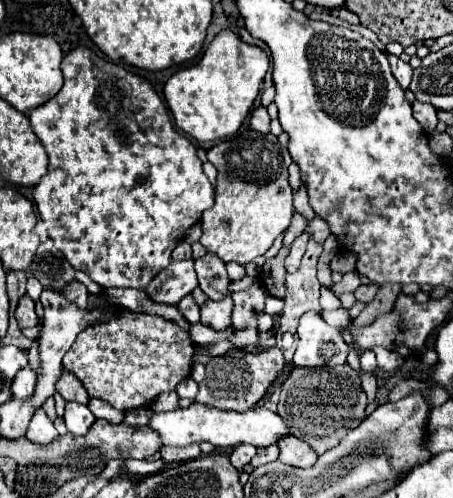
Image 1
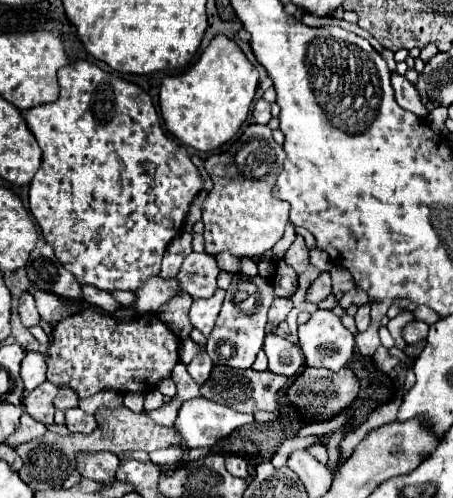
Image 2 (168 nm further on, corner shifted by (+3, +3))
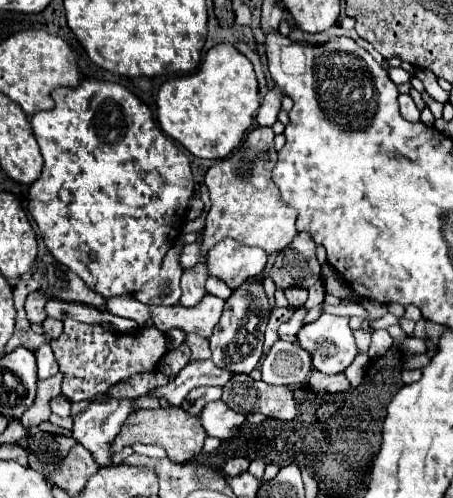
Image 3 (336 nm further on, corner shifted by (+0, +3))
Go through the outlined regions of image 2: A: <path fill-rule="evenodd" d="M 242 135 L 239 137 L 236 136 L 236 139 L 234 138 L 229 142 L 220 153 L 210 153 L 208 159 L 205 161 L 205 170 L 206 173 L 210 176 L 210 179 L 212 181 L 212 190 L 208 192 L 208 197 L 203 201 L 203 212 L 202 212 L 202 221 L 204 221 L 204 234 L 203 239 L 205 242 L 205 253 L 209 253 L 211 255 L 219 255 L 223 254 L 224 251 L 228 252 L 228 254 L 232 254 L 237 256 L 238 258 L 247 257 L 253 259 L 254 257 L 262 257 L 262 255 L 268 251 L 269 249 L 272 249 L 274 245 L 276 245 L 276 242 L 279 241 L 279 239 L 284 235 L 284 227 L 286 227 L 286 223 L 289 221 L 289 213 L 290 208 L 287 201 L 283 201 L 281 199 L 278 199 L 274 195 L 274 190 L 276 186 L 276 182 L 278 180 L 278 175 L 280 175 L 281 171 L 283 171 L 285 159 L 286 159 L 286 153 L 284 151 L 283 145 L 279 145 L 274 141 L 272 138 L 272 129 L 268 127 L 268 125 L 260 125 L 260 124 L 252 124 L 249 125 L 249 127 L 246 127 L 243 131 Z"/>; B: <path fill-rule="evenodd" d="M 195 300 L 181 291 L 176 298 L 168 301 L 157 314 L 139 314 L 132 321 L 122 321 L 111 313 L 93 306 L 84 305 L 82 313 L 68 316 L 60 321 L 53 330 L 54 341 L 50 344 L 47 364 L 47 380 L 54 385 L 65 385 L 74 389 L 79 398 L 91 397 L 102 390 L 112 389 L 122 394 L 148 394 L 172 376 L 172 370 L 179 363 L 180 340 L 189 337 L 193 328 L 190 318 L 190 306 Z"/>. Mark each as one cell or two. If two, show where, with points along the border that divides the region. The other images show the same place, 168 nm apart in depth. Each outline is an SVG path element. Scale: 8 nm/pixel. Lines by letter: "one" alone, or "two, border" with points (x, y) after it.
A: one
B: two, border (157, 314), (169, 327), (179, 340)

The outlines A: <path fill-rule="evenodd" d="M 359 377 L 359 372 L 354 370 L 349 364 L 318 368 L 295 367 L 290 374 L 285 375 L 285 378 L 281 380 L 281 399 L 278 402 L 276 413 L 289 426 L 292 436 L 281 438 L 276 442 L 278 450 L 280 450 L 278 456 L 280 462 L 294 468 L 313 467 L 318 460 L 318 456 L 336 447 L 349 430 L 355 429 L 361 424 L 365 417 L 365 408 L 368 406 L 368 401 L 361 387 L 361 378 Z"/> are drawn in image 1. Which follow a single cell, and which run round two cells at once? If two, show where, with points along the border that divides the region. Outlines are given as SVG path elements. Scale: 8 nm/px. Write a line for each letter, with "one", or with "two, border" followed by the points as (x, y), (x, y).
A: two, border (292, 435), (300, 437), (318, 455)

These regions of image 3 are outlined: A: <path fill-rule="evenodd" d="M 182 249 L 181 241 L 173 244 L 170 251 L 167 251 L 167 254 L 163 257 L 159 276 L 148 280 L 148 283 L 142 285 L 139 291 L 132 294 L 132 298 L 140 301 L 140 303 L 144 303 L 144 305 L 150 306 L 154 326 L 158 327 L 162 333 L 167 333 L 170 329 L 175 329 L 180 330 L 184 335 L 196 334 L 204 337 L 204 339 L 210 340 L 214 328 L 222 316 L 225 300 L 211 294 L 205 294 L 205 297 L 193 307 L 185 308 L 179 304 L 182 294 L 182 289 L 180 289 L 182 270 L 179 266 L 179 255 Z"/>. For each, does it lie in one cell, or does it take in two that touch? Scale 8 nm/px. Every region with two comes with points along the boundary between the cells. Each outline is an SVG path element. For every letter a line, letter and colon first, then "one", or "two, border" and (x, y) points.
A: two, border (178, 304), (164, 305), (150, 306)

